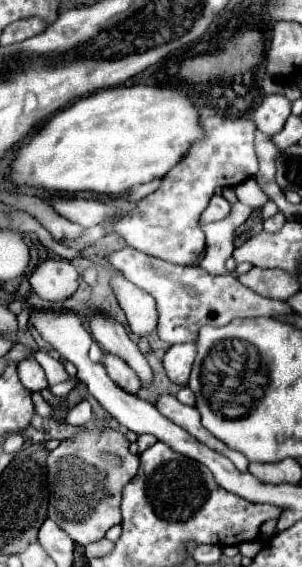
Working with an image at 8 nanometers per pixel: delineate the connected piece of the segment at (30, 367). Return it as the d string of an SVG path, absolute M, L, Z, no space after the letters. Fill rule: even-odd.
M33 359L24 360L18 364L18 376L23 386L32 393L48 388L44 370Z

